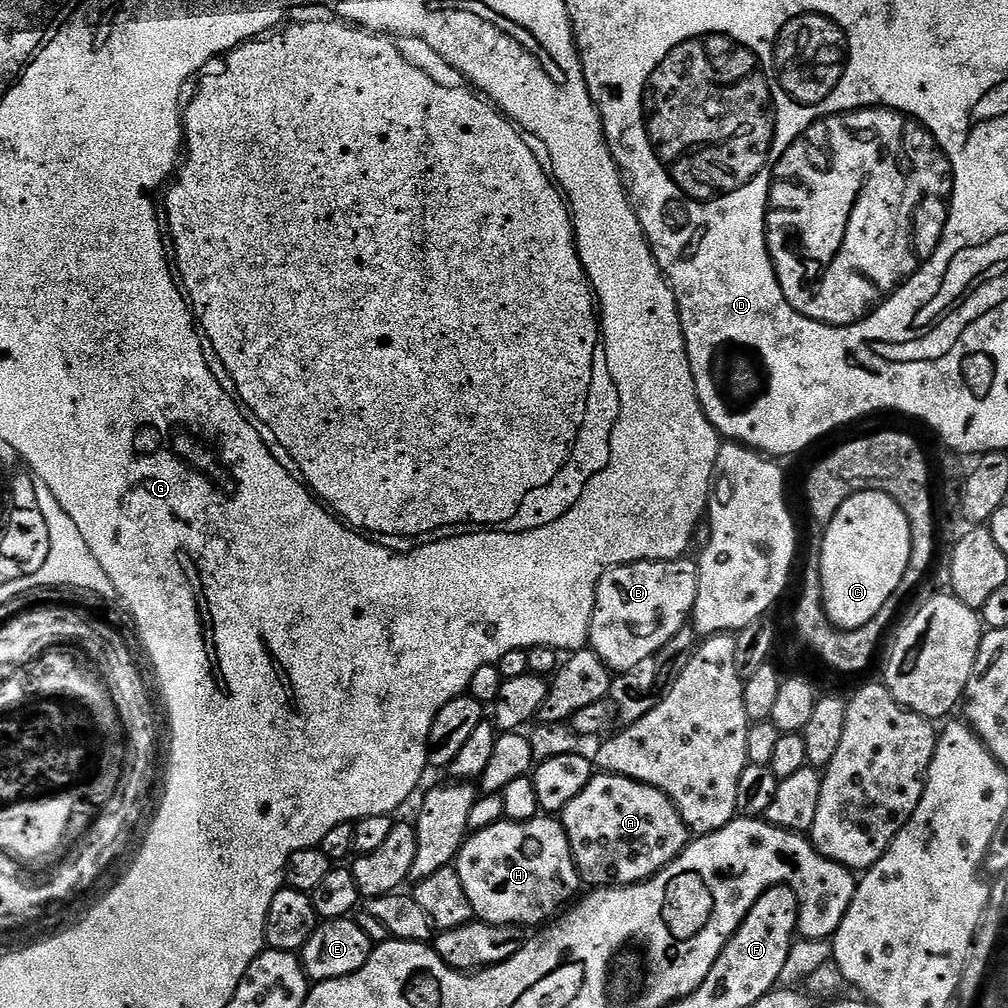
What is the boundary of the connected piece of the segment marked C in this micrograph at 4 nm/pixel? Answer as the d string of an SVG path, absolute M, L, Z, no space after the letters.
M859 492L854 494L834 514L832 521L823 529L824 541L820 544L820 588L824 612L828 615L828 623L845 632L858 626L866 626L882 606L888 604L890 594L898 590L902 582L902 574L906 574L906 566L912 553L912 535L910 522L906 522L906 514L894 498L881 492Z

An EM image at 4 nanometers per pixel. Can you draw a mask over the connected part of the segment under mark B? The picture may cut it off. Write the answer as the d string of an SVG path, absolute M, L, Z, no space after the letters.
M688 559L620 565L599 579L592 608L589 647L611 671L619 674L638 666L689 623L697 598L697 563Z

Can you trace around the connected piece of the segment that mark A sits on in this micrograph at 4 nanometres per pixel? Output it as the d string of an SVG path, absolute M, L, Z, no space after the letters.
M593 775L592 781L564 807L562 823L581 881L585 885L592 884L588 886L593 889L641 884L674 862L674 858L681 856L690 843L690 829L670 798L654 786L625 776Z

